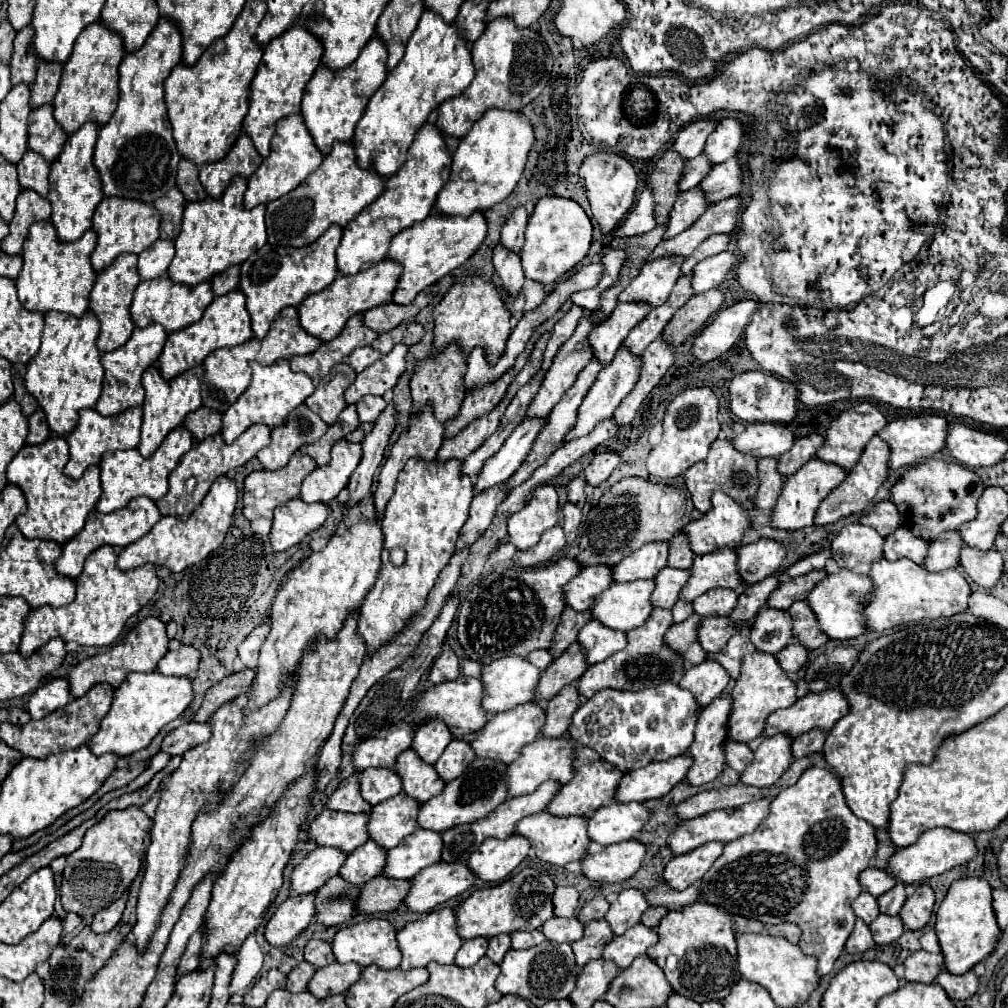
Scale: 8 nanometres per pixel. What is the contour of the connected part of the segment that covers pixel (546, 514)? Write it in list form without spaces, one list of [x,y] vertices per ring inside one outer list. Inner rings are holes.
[[[542,485],[534,491],[524,509],[508,519],[508,541],[516,549],[530,549],[542,537],[542,533],[558,525],[558,495],[552,485]]]

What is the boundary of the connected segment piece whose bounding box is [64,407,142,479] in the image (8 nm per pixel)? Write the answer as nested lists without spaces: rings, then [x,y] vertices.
[[[130,407],[114,417],[102,417],[96,409],[82,409],[78,425],[66,435],[70,447],[70,461],[66,463],[64,473],[72,479],[80,479],[88,465],[100,461],[104,451],[134,449],[140,441],[140,425],[142,425],[142,407]]]

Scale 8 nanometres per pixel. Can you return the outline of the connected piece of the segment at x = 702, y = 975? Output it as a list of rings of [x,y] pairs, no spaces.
[[[696,903],[686,905],[682,911],[668,911],[656,931],[660,941],[648,949],[648,955],[662,967],[666,979],[678,995],[686,995],[698,1003],[712,999],[722,1001],[738,979],[742,979],[730,915],[716,905]]]

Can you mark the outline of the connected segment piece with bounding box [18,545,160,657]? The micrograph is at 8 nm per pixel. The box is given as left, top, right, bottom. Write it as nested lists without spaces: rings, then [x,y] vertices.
[[[104,545],[96,549],[84,565],[82,575],[76,579],[76,599],[60,609],[52,609],[50,605],[38,607],[30,611],[30,617],[26,617],[26,629],[20,641],[20,653],[30,655],[42,645],[46,645],[52,637],[62,637],[64,641],[76,641],[78,645],[110,645],[120,631],[124,629],[126,621],[138,613],[156,593],[158,589],[158,577],[156,577],[156,565],[146,563],[144,567],[120,571],[116,567],[118,551],[110,545]]]

